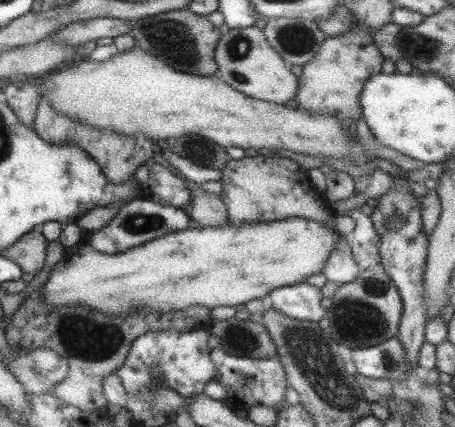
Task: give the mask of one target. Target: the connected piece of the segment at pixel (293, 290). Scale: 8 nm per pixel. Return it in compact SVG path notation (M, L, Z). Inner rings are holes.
M307 282L286 285L269 292L273 309L301 322L318 323L326 316L327 311L321 306L323 297L319 287Z

